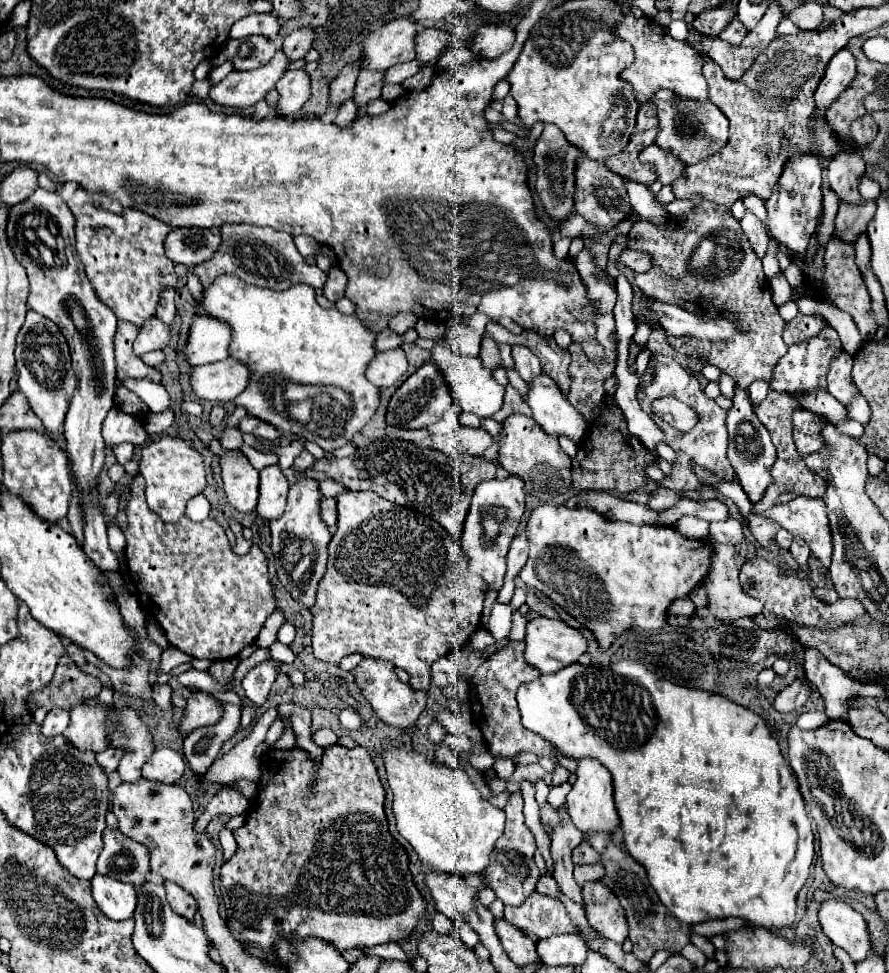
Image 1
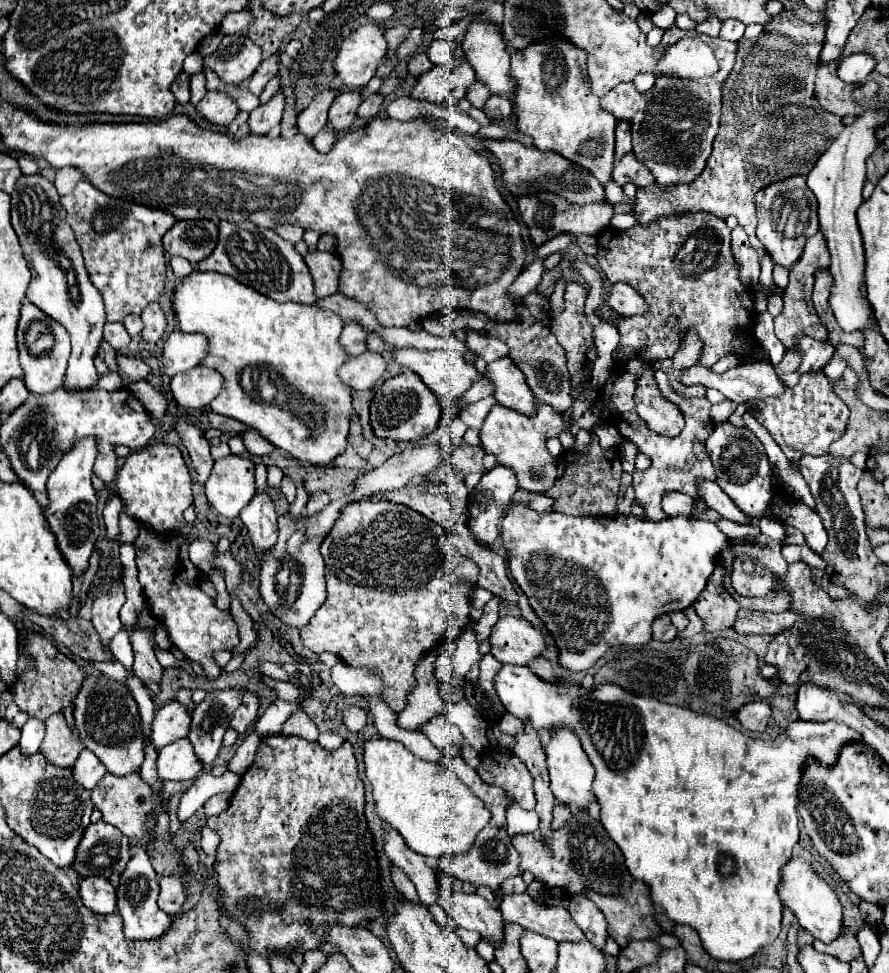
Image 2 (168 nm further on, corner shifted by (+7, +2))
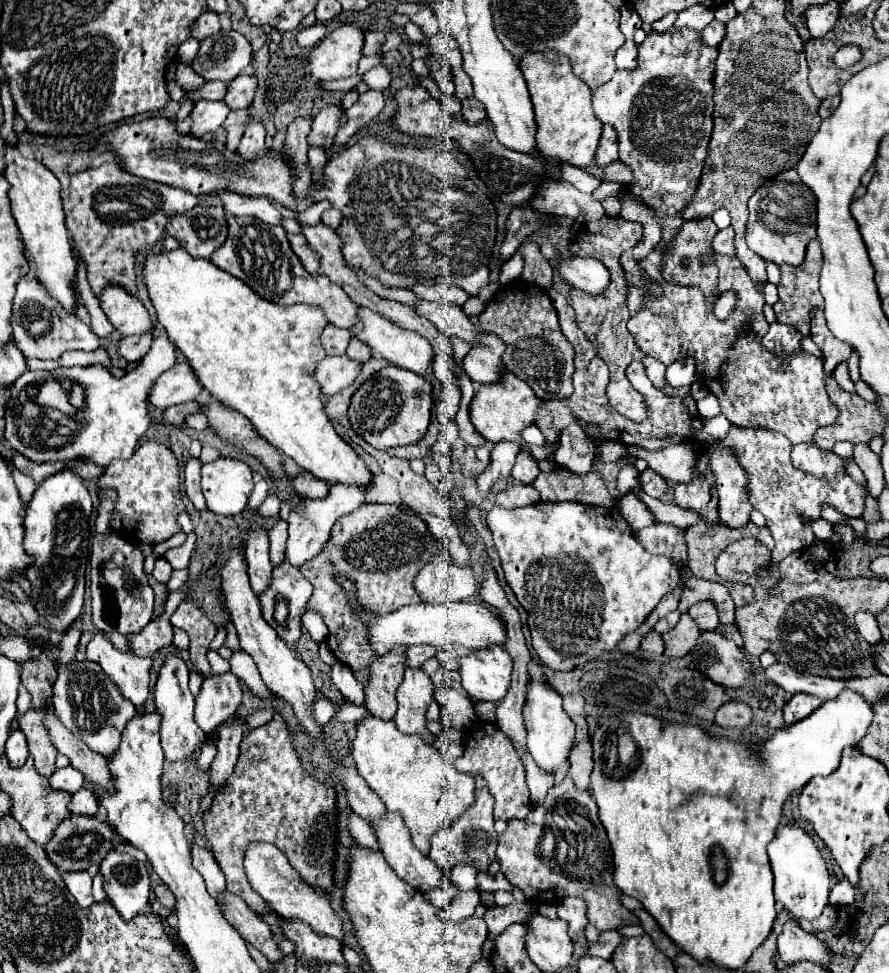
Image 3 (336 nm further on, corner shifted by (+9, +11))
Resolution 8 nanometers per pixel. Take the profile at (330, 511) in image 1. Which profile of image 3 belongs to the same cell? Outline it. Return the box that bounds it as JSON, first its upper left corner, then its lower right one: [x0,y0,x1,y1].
[294,473,330,497]

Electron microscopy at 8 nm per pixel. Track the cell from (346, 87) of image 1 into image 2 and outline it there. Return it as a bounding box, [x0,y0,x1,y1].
[296,88,336,140]

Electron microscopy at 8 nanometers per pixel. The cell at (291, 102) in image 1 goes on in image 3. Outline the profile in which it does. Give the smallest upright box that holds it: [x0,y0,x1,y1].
[238,119,266,159]

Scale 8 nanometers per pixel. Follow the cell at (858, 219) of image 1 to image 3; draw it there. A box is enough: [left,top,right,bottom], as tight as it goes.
[774,239,824,337]

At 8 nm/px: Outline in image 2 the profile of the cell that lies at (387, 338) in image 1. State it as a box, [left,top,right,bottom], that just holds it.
[340,322,368,356]

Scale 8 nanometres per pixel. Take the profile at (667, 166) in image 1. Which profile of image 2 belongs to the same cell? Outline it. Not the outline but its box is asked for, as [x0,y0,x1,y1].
[612,152,652,188]

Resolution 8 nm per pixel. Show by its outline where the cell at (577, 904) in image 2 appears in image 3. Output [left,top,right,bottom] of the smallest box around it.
[558,897,588,957]

